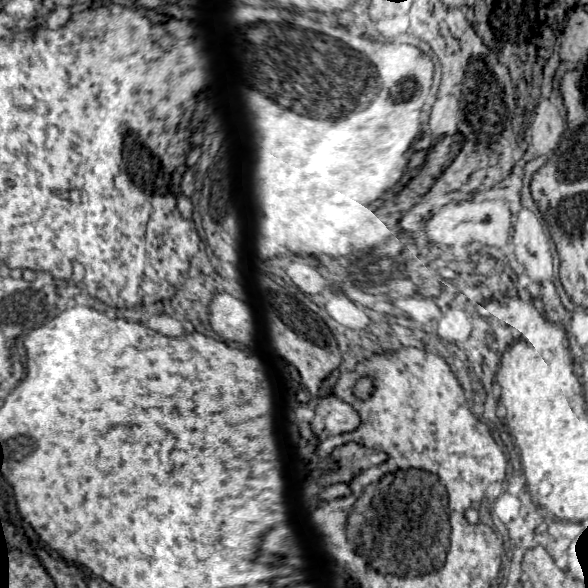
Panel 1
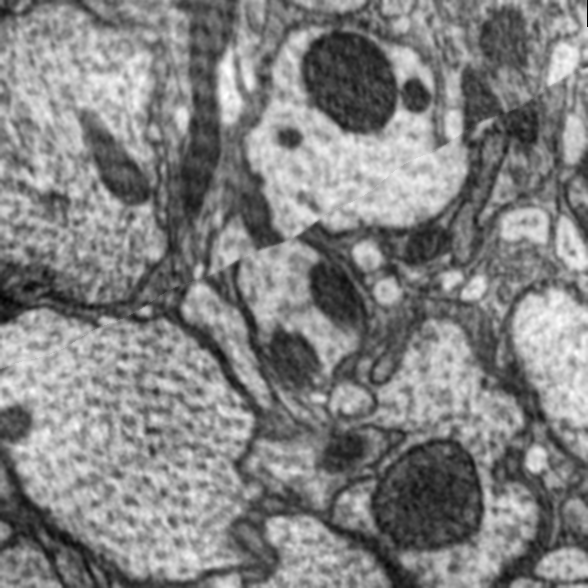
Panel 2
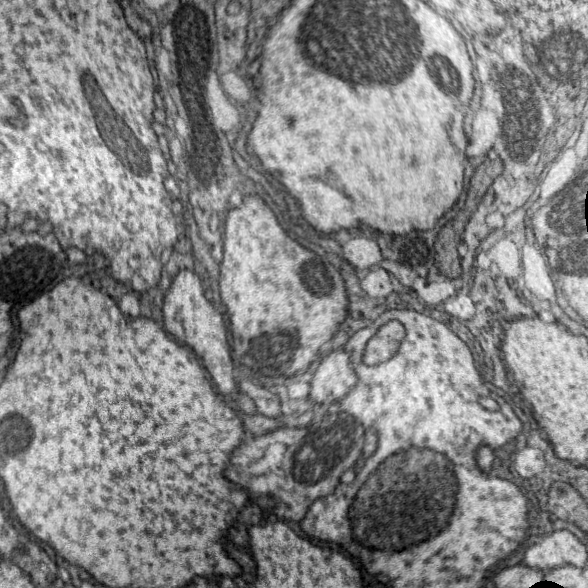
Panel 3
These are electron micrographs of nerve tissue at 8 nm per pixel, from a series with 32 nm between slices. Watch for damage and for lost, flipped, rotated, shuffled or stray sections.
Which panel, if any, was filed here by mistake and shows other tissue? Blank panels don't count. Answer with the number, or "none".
none

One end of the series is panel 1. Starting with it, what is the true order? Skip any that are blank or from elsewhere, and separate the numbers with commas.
1, 2, 3

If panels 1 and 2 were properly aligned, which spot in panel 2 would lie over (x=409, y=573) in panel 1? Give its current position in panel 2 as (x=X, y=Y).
(x=439, y=545)

